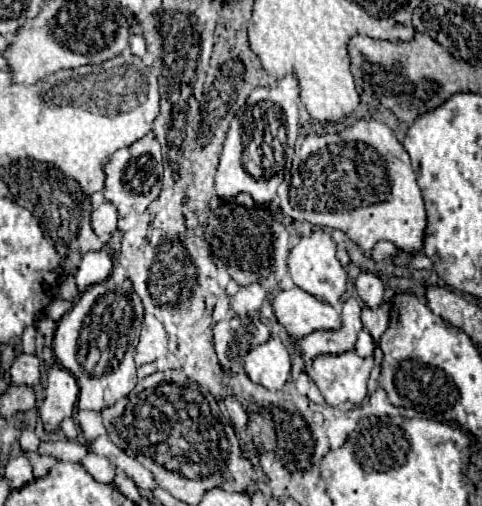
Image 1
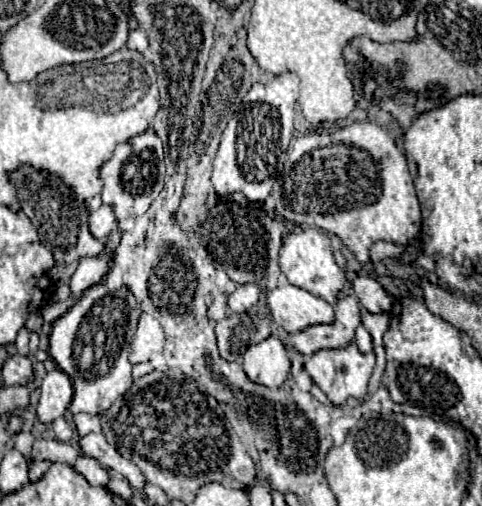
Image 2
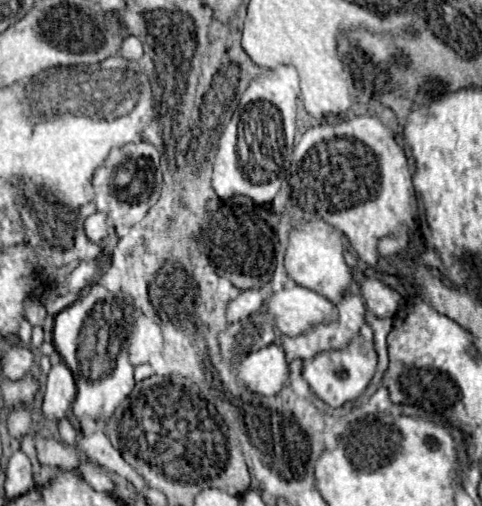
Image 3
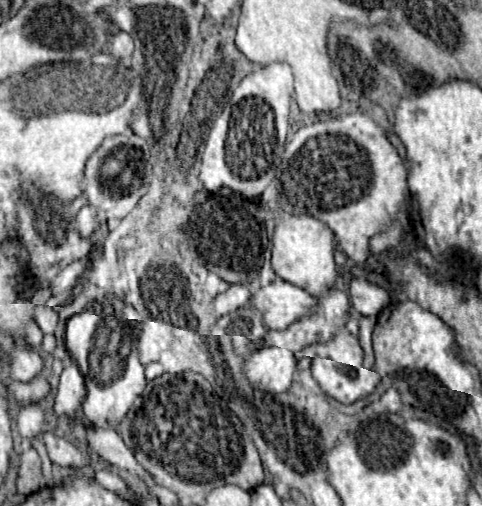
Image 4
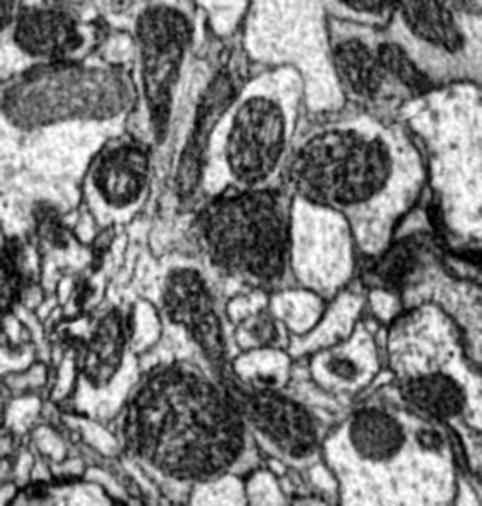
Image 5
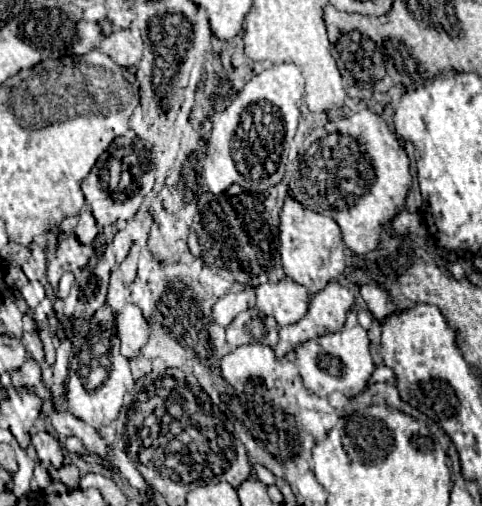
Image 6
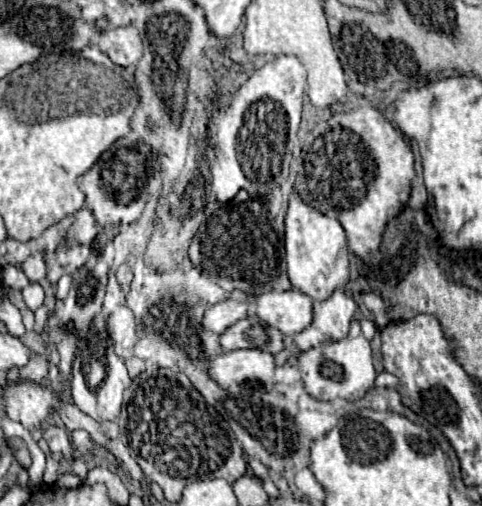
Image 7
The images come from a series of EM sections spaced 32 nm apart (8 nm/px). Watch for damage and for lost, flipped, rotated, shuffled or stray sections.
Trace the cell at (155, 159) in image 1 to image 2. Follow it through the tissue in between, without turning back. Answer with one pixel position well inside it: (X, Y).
(134, 179)

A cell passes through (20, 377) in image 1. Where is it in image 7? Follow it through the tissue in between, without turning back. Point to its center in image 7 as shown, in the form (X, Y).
(2, 351)

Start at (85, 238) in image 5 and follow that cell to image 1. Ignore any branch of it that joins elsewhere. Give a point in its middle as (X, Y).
(105, 220)

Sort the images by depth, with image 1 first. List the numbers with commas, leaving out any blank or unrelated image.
1, 2, 3, 4, 5, 6, 7

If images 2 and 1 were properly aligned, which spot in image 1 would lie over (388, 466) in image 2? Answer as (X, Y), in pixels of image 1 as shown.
(386, 469)

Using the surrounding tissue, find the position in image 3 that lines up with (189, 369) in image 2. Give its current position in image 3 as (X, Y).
(190, 375)

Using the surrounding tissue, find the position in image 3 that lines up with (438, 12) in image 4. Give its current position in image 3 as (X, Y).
(457, 18)

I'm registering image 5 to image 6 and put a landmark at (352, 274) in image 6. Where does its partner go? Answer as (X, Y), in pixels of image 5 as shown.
(360, 277)

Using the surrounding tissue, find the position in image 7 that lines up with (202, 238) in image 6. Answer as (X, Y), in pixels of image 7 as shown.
(205, 247)

